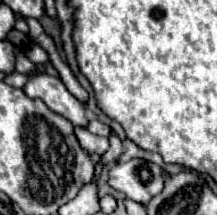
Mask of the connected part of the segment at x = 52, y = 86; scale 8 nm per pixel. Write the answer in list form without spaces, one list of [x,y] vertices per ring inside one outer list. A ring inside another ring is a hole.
[[[32,73],[24,85],[24,93],[26,95],[36,95],[38,99],[42,99],[54,113],[64,115],[66,119],[70,119],[76,127],[78,125],[86,125],[88,117],[86,117],[86,109],[84,105],[64,87],[64,83],[48,73]]]

